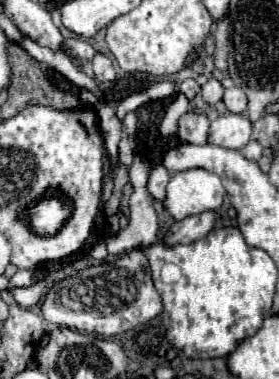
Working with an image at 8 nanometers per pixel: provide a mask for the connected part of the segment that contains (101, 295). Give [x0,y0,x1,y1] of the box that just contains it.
[41,250,163,336]

